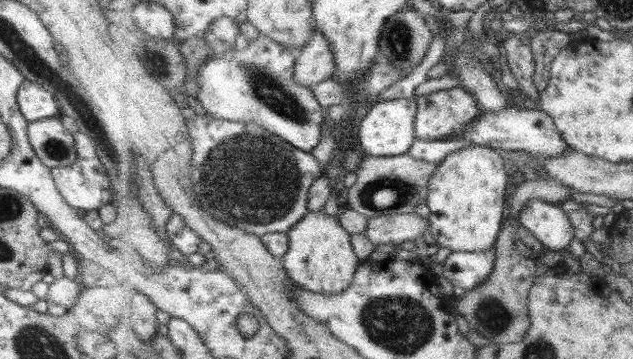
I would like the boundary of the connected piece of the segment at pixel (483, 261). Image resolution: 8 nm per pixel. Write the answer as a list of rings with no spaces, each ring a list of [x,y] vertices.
[[[496,246],[487,251],[451,252],[443,262],[443,276],[463,290],[475,289],[494,272]]]

